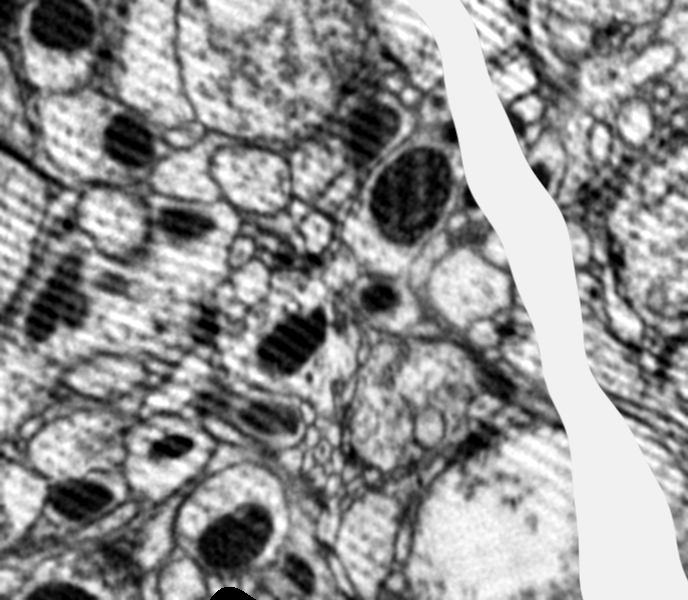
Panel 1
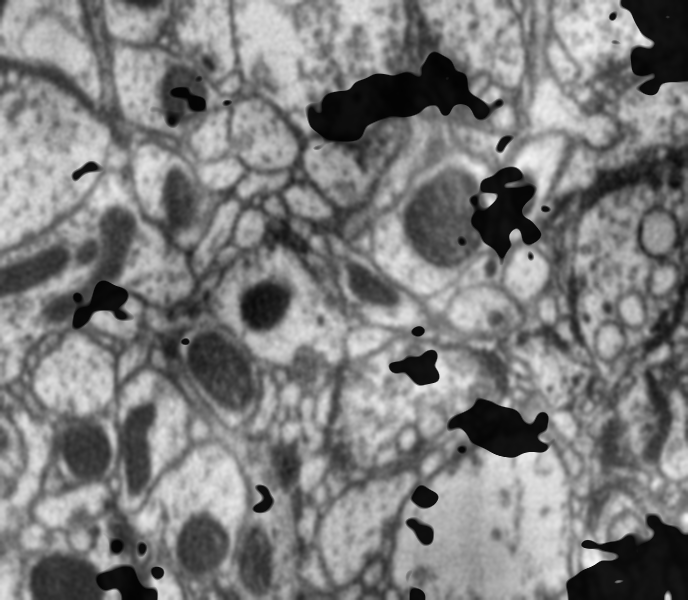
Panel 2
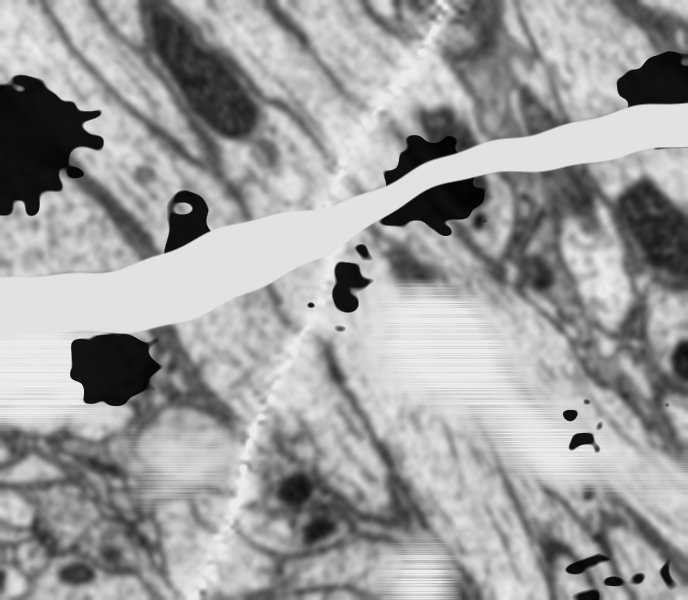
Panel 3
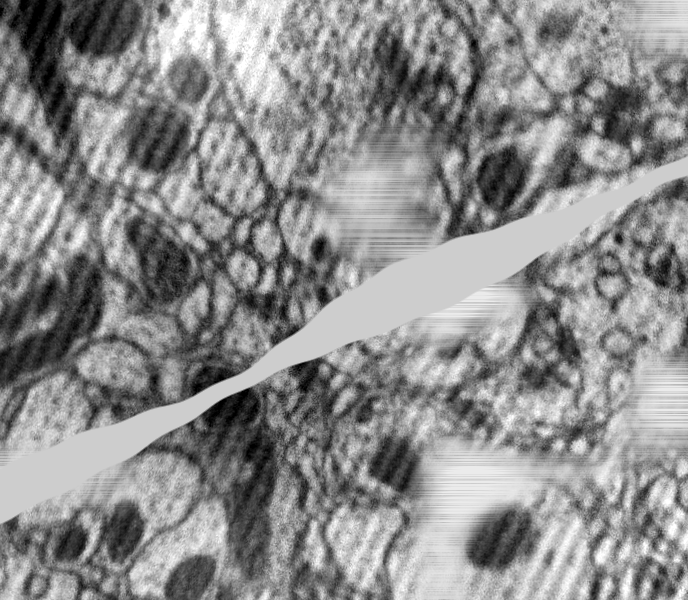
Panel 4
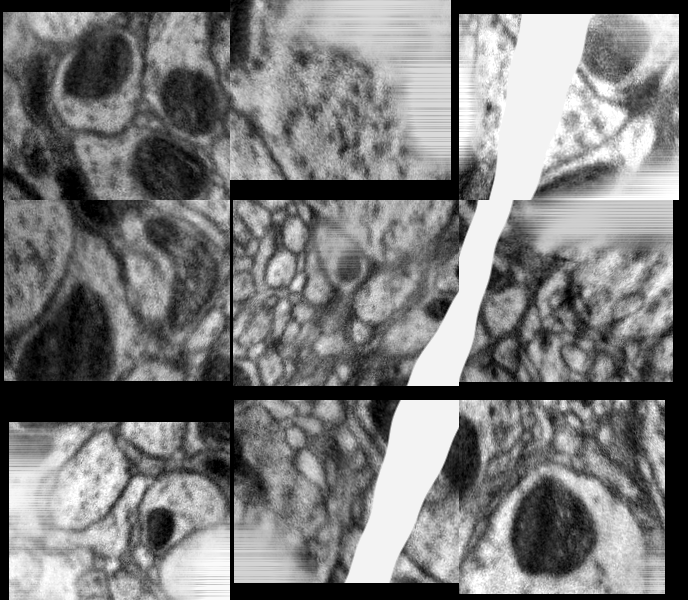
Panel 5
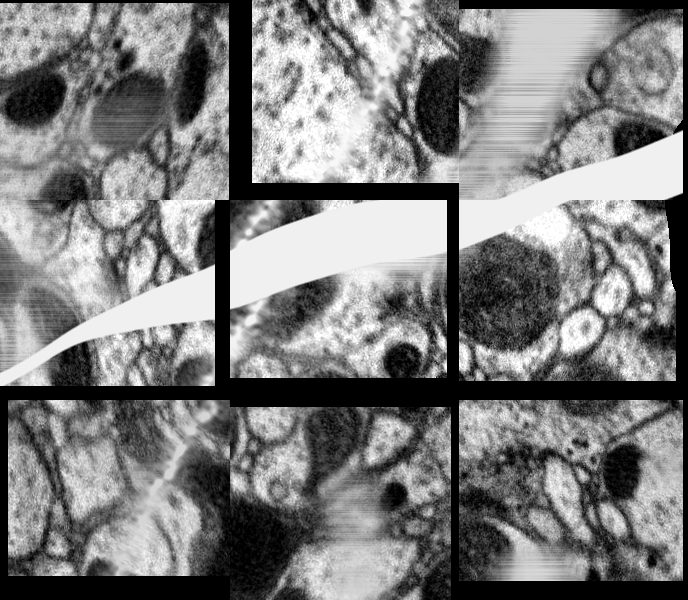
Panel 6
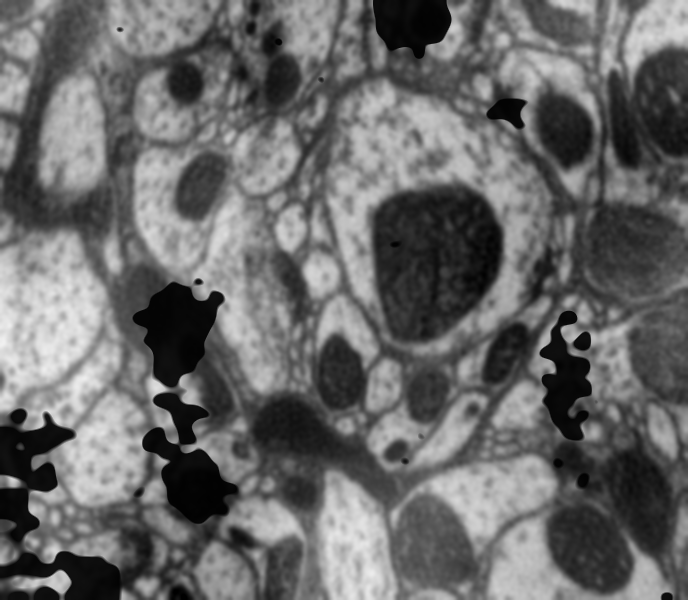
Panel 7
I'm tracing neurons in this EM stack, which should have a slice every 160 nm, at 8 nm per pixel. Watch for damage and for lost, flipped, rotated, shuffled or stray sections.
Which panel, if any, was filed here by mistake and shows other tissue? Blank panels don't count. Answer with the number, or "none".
3

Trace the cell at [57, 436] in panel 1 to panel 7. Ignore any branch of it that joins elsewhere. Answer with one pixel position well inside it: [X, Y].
[100, 465]

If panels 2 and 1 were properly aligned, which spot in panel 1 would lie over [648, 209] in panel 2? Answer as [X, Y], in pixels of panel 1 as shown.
[683, 175]

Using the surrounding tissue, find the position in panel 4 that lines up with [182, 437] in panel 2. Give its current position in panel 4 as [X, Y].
[172, 489]

